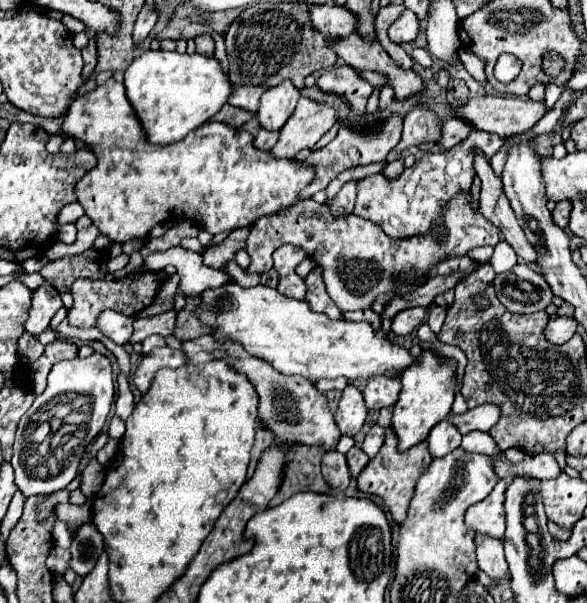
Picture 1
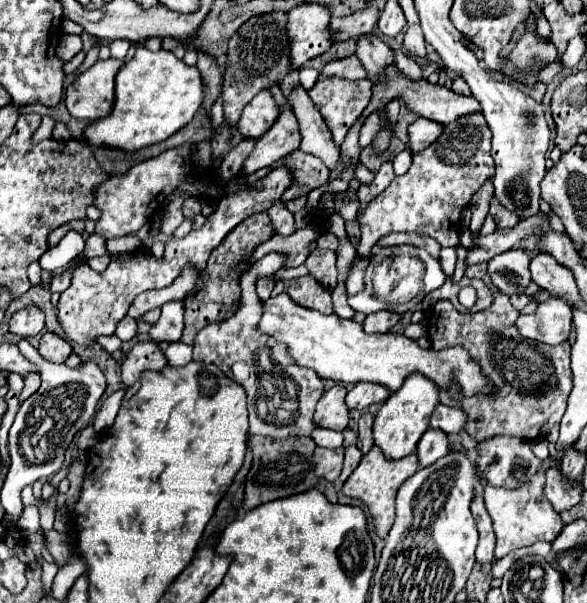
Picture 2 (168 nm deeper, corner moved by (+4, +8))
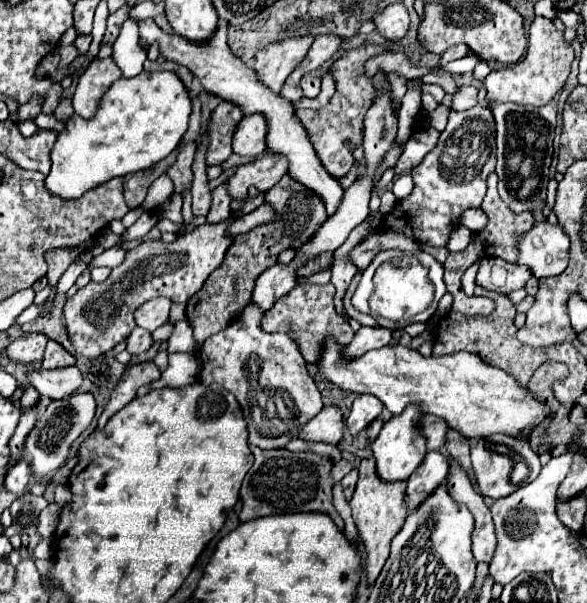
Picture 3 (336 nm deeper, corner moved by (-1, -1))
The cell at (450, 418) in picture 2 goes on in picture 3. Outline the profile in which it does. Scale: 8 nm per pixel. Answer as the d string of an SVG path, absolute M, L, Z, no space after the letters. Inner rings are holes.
M428 415L424 417L424 435L428 439L428 449L444 449L446 443L446 433L448 433L448 423L442 421L442 417L436 415Z

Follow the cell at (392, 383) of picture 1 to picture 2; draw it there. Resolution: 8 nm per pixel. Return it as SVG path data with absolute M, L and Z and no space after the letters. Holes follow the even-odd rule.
M359 382L347 392L345 404L351 410L363 410L371 404L385 402L389 398L389 394L391 392L385 386L379 386L379 384L373 384L373 382Z

